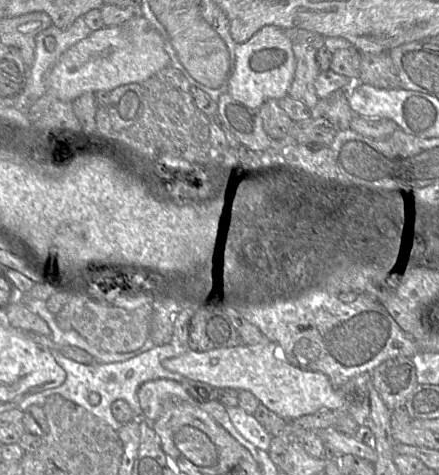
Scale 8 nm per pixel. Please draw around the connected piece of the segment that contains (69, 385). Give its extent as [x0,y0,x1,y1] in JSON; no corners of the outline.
[20,343,185,431]

